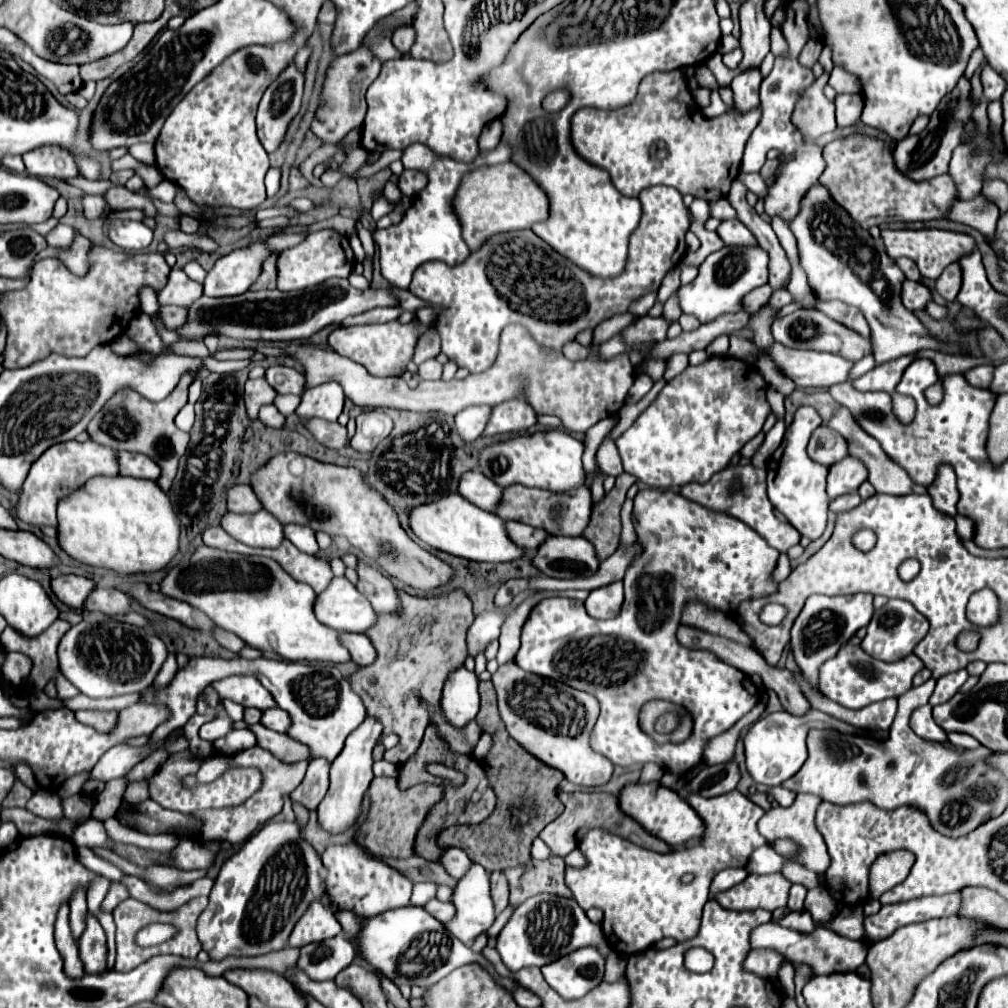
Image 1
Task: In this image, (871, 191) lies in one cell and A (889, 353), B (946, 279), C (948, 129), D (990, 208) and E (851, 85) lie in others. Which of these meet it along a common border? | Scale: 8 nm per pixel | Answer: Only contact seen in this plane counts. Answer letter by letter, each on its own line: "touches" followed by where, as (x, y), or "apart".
A: touches (842, 207)
B: apart
C: touches (909, 176)
D: touches (950, 207)
E: apart

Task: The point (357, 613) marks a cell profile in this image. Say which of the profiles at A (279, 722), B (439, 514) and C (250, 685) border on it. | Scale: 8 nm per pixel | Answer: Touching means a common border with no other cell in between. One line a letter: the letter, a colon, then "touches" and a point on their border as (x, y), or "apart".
A: apart
B: apart
C: apart

